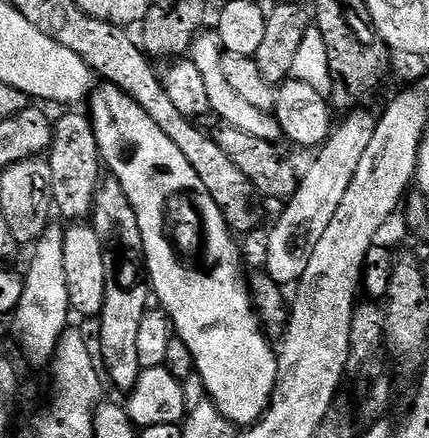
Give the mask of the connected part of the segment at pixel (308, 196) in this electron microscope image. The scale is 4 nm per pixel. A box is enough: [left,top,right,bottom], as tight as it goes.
[264,110,376,286]

